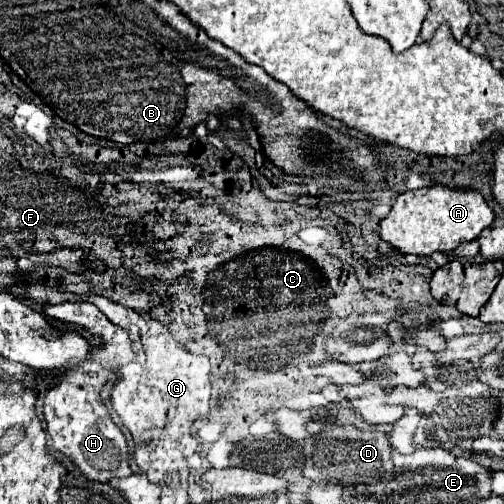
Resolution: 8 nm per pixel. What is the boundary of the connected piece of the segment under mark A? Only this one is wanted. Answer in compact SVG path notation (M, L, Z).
M430 186L430 188L420 188L412 192L404 192L396 198L390 214L380 222L380 238L392 244L396 250L402 254L418 254L418 256L430 256L434 252L450 252L462 242L470 242L480 236L480 232L494 222L494 212L492 208L484 202L482 194L474 190L452 190L448 186Z

